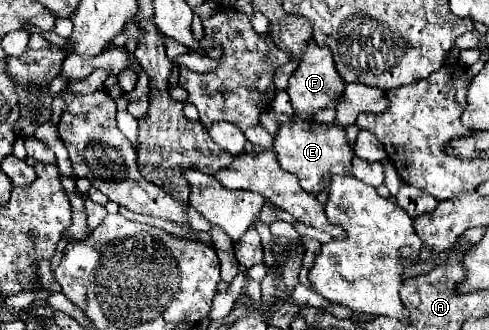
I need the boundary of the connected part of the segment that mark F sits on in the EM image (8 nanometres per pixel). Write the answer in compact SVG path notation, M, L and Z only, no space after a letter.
M310 40L302 58L300 58L300 66L298 70L290 76L288 82L288 94L290 94L290 102L292 108L296 110L296 114L302 120L314 120L316 112L322 108L328 108L334 100L338 100L344 94L344 80L340 78L340 74L336 74L336 66L332 60L332 52L328 46L318 46L316 40Z

